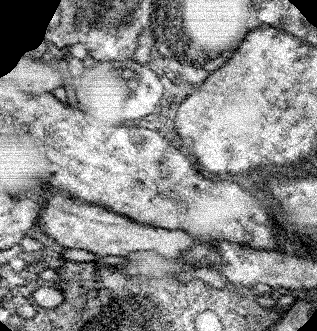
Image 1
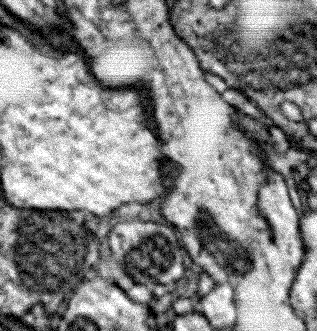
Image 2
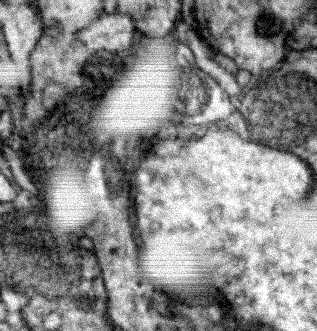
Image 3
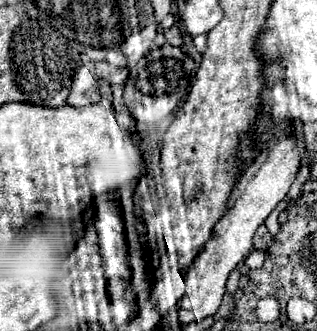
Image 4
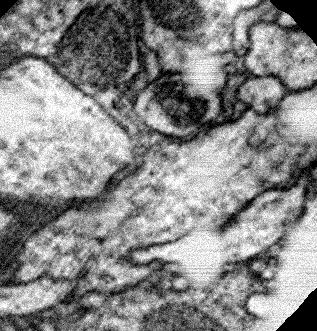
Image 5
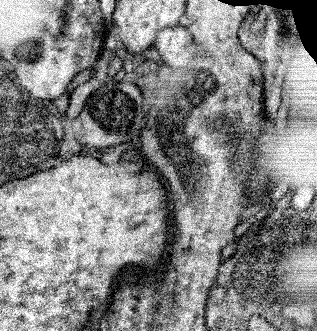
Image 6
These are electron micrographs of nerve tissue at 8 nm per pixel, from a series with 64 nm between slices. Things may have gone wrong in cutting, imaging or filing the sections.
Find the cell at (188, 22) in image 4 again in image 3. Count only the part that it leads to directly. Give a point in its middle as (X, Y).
(113, 32)

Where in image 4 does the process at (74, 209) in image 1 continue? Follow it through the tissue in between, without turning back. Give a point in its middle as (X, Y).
(265, 183)

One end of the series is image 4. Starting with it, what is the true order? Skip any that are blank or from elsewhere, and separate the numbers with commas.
4, 1, 5, 2, 6, 3

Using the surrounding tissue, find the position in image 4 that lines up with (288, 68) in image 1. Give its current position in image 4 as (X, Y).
(11, 157)

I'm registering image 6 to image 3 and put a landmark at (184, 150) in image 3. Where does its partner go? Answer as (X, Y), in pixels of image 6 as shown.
(122, 170)

